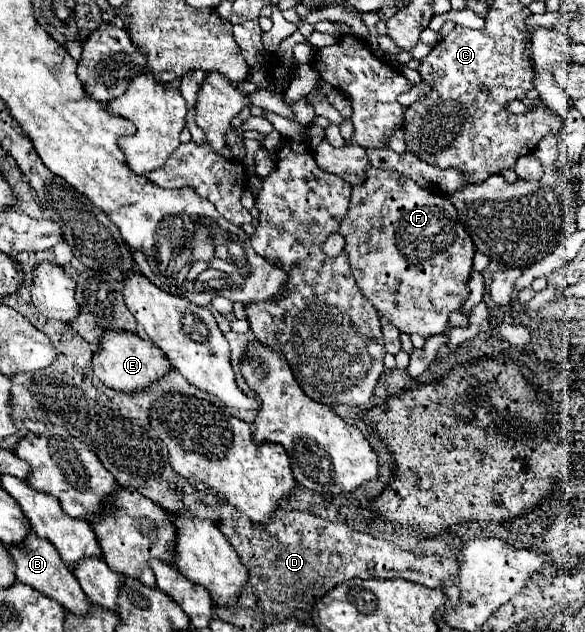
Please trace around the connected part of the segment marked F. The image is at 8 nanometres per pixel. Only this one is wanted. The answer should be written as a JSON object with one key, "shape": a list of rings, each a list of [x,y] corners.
{"shape":[[[369,167],[365,181],[351,187],[351,201],[345,217],[339,223],[339,233],[345,237],[345,251],[351,271],[361,293],[373,303],[381,321],[393,323],[401,333],[417,333],[421,337],[441,335],[447,331],[449,313],[463,307],[467,299],[467,279],[473,271],[475,245],[467,231],[457,221],[453,203],[439,193],[419,187],[413,179],[395,171],[379,171]]]}

